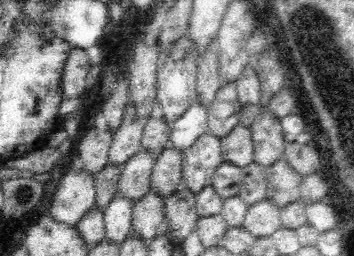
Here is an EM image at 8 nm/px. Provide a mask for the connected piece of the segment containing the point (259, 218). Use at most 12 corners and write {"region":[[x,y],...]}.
{"region":[[270,199],[248,207],[241,227],[256,238],[282,227],[281,208]]}

